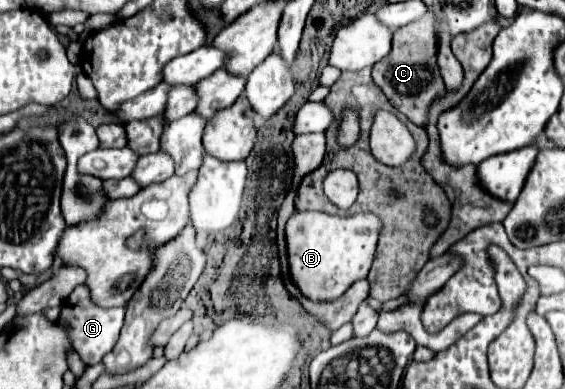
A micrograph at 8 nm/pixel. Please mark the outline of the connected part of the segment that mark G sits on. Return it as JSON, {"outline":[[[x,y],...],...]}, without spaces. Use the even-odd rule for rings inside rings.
{"outline":[[[77,286],[65,300],[63,310],[59,314],[59,322],[67,324],[67,336],[71,338],[71,344],[79,352],[81,360],[87,366],[93,366],[99,364],[103,356],[115,346],[119,338],[119,330],[123,326],[123,316],[125,316],[125,308],[99,308],[91,302],[87,286]]]}

